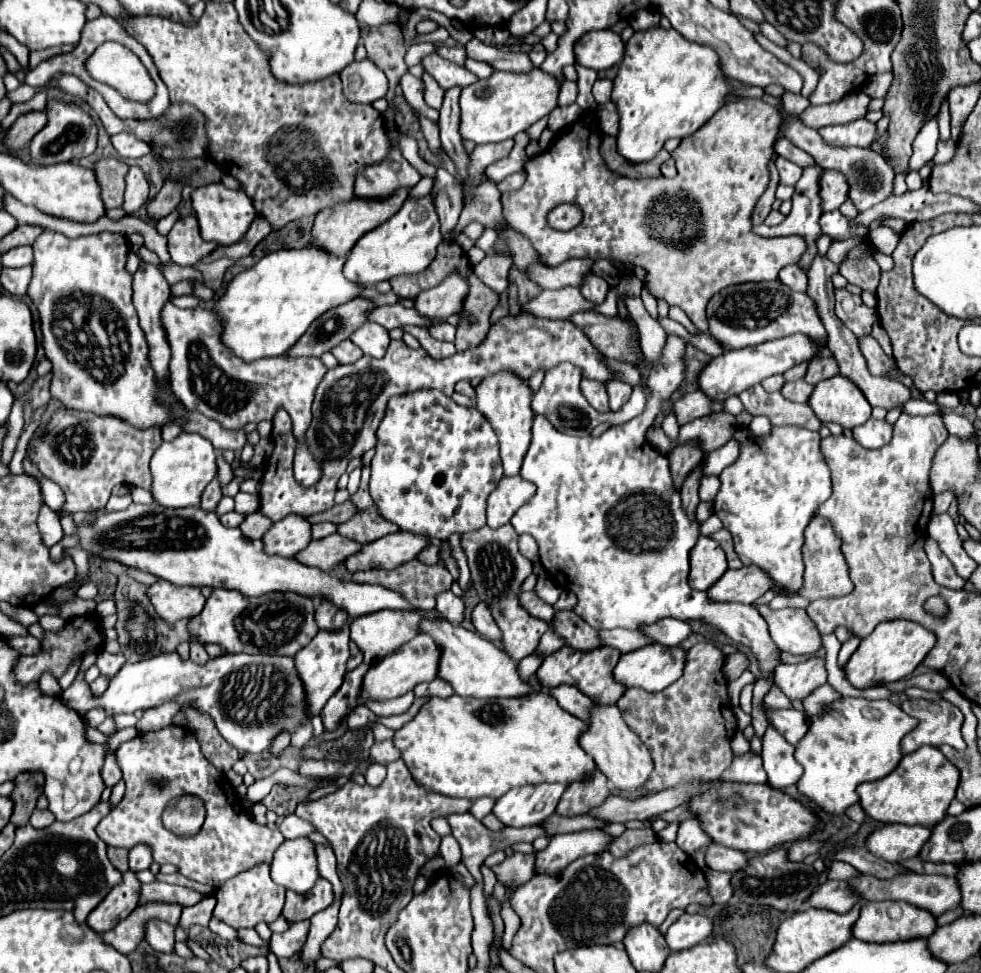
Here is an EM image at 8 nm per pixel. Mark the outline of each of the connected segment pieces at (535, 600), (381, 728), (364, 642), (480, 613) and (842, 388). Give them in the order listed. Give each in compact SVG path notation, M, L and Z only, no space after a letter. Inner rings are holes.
M530 590L530 592L522 592L520 596L522 596L522 608L526 608L532 616L542 618L542 620L546 620L546 622L552 620L552 616L554 616L554 608L552 608L550 604L542 602L542 598L540 598L534 590Z
M379 721L371 723L371 727L376 742L381 742L382 740L386 739L392 739L395 734L394 730L387 728Z
M374 612L374 616L362 616L350 622L350 640L362 650L364 662L374 664L418 634L414 632L414 620L418 620L416 612L406 612L406 616L402 616L402 612Z
M482 602L476 604L476 608L472 610L472 622L474 622L478 634L482 634L484 638L488 638L494 644L502 642L502 632L496 626L496 622L494 622L494 618L490 614L490 608L486 604L482 604Z
M840 374L816 384L808 406L822 424L836 422L846 430L864 424L872 412L872 406L862 396L860 388L850 384L850 380L842 378Z

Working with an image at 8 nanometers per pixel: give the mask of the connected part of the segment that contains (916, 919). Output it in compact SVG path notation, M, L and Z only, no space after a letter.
M884 900L884 902L864 902L862 912L858 922L852 926L854 938L862 942L900 942L900 940L914 940L914 938L928 938L936 930L936 918L920 910L912 904L906 902L894 902L894 900Z

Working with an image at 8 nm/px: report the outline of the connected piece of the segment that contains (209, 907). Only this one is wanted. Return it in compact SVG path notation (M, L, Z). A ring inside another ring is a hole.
M206 896L204 900L200 900L198 904L194 906L186 906L182 908L182 916L180 916L180 922L178 926L188 930L192 924L200 924L200 926L208 926L210 918L212 918L212 910L214 910L214 896Z

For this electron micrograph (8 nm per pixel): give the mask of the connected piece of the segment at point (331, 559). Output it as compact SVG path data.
M332 534L320 540L312 540L302 552L298 552L294 558L306 566L332 570L340 562L344 562L350 554L358 552L360 544L354 540L348 540L340 534Z

